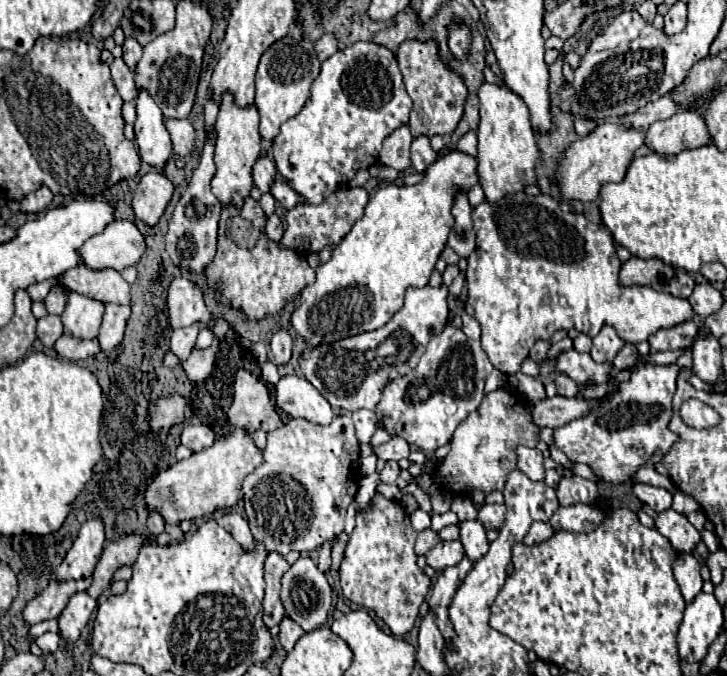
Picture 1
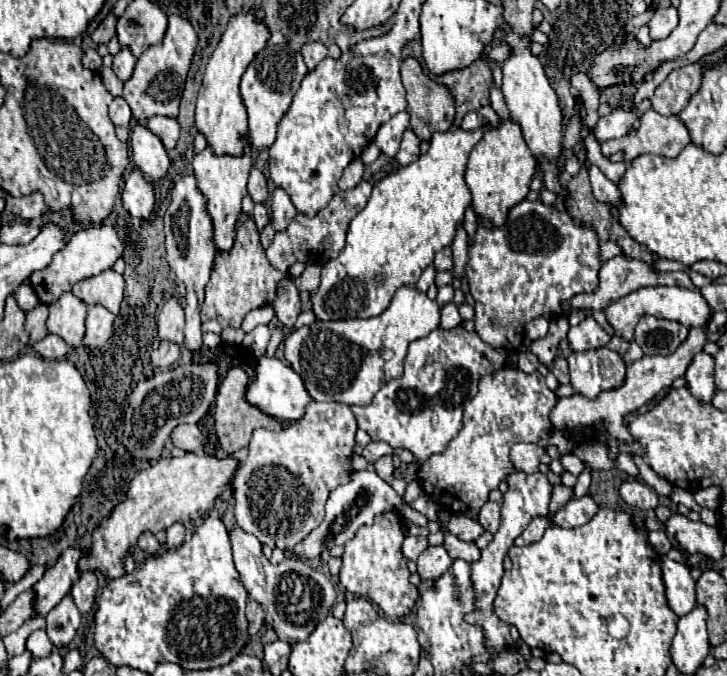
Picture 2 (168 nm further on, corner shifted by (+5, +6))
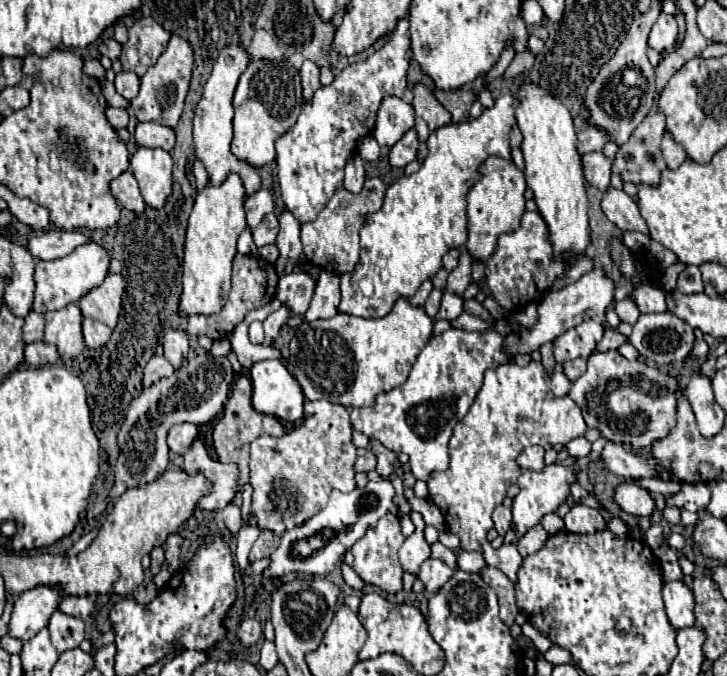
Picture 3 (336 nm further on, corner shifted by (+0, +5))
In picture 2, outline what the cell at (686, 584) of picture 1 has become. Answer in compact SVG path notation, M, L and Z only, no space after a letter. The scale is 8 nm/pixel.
M666 556L662 560L662 576L670 608L678 616L688 614L696 606L696 582L690 576L690 568Z

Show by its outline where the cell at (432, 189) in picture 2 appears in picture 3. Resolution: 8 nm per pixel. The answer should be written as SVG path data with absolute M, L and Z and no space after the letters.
M501 95L495 99L495 105L483 109L477 119L467 119L463 123L451 123L445 127L435 129L429 139L429 155L419 167L417 173L409 177L397 179L385 195L385 203L381 211L367 217L361 229L361 257L359 267L353 273L341 275L341 313L357 315L357 317L385 317L393 303L403 297L411 299L417 287L425 279L433 279L433 275L443 267L441 257L449 249L457 249L467 241L467 193L469 189L481 179L479 167L485 163L487 157L503 157L511 161L511 147L509 147L509 131L515 125L515 107L519 101L513 95Z

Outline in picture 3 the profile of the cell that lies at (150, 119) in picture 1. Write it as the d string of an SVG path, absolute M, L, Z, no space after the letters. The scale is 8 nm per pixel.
M139 147L131 157L131 169L147 207L163 209L173 185L171 155L163 149Z

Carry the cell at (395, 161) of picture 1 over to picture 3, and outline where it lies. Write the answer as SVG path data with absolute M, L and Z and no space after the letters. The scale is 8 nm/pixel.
M391 95L385 97L379 105L373 135L379 141L379 145L393 147L403 137L403 133L409 131L413 125L415 125L413 107L407 101Z

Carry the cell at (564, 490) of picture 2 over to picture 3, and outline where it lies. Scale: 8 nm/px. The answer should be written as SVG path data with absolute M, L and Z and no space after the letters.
M555 513L545 515L545 517L541 519L541 527L543 527L549 535L555 535L555 533L559 533L559 531L565 529L565 527L563 527L563 519L561 519L559 515L555 515Z

